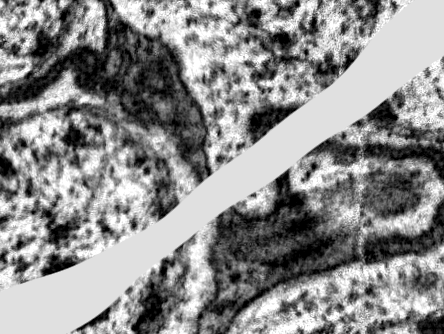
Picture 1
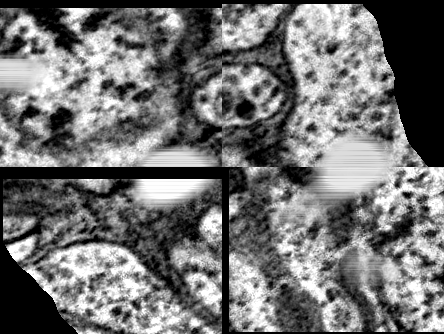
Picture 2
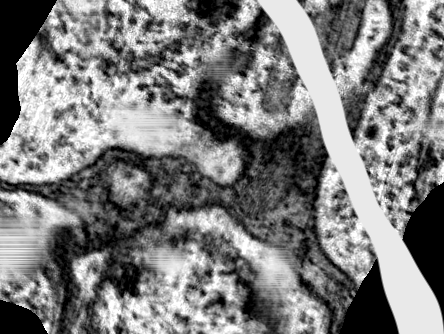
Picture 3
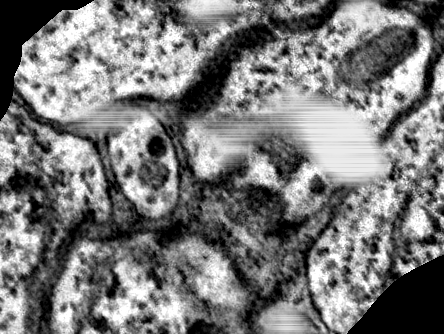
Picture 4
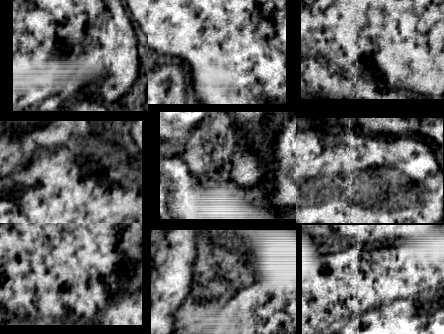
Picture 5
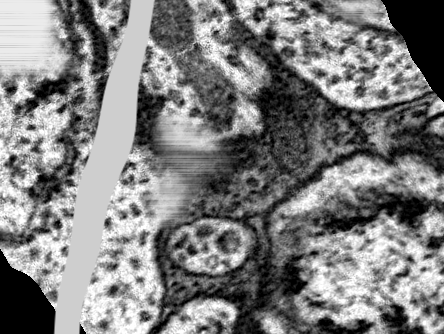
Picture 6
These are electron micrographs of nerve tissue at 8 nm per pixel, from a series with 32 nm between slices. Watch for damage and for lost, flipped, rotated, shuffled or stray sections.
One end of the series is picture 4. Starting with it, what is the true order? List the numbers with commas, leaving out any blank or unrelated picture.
4, 2, 6, 5, 3, 1

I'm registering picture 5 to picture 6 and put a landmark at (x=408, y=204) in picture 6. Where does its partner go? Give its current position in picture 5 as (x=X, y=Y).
(x=113, y=286)

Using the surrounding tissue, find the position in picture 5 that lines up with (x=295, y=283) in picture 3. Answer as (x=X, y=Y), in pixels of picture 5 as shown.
(x=178, y=308)

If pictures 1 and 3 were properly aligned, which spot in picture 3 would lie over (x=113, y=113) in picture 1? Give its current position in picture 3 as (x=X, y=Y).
(x=127, y=237)

